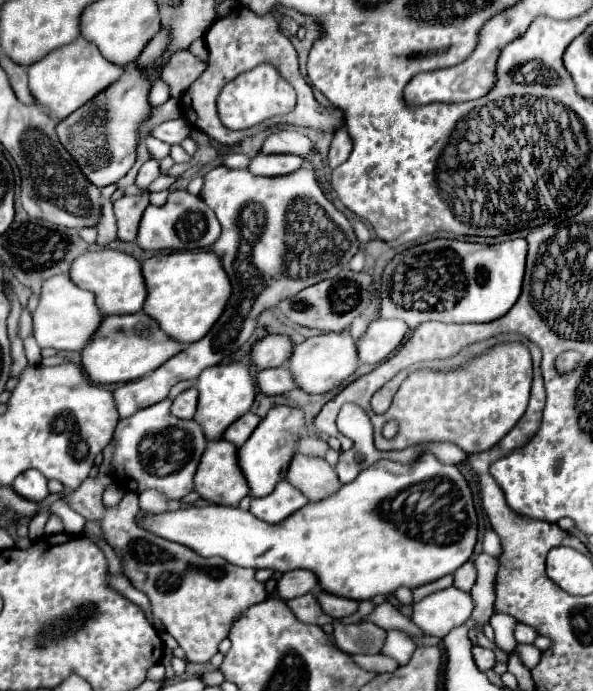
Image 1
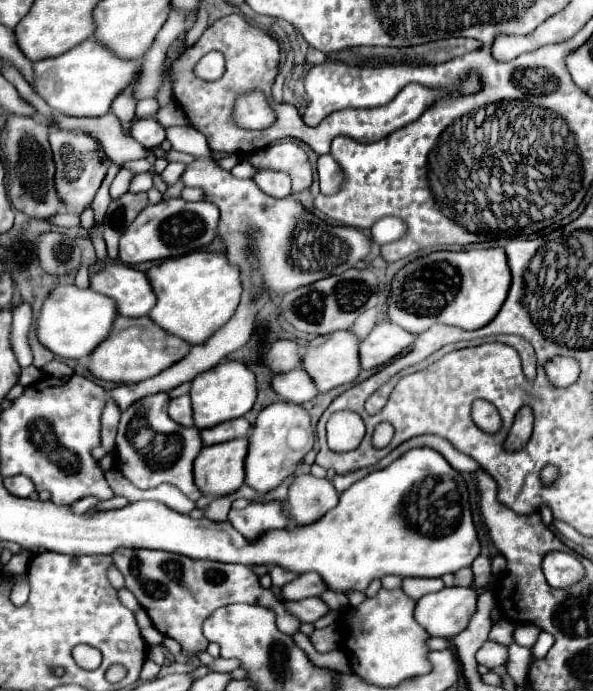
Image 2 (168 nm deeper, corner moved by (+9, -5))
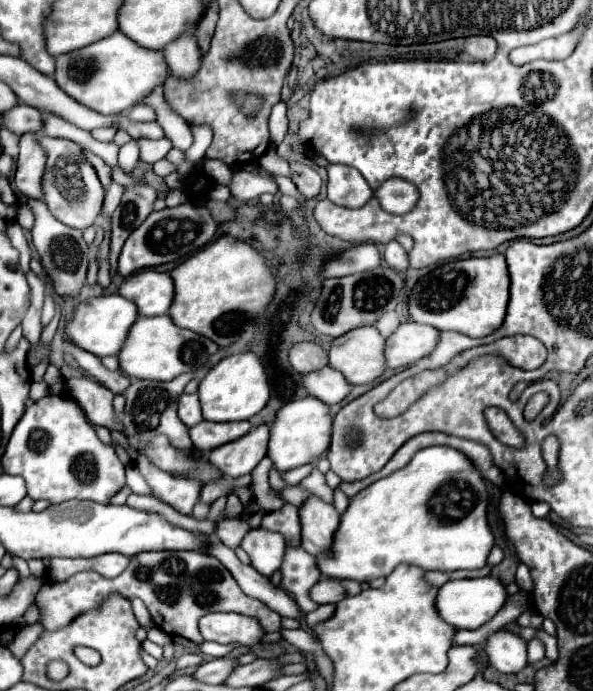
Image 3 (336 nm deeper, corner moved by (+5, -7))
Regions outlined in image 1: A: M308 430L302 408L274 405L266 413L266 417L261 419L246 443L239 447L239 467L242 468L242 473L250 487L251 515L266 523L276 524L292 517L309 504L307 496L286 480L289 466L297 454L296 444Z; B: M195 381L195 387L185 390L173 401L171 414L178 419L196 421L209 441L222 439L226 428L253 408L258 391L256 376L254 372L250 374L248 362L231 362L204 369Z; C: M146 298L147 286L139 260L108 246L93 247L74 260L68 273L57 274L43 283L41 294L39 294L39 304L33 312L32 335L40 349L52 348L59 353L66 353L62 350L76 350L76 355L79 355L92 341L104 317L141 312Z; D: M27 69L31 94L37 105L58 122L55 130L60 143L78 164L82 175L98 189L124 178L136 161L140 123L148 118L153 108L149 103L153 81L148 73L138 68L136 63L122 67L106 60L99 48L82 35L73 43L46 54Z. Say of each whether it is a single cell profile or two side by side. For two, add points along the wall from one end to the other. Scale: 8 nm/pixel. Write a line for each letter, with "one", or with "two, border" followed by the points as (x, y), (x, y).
A: two, border (285, 479), (282, 479), (269, 493), (251, 498)
B: two, border (195, 386), (198, 397), (193, 418)
C: two, border (68, 273), (69, 277), (77, 285), (89, 290), (93, 294), (97, 307), (105, 316)
D: two, border (125, 67), (121, 76), (114, 83), (58, 122)

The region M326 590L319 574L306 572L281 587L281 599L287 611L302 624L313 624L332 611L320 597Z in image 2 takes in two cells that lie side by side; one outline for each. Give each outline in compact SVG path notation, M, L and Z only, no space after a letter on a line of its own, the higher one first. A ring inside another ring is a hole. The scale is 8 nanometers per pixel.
M306 572L299 574L287 585L281 587L281 599L284 602L301 601L301 599L307 599L307 597L320 596L326 590L325 582L322 581L319 574Z
M320 596L307 597L301 601L288 601L284 602L284 605L287 611L297 617L302 624L313 624L332 611Z

